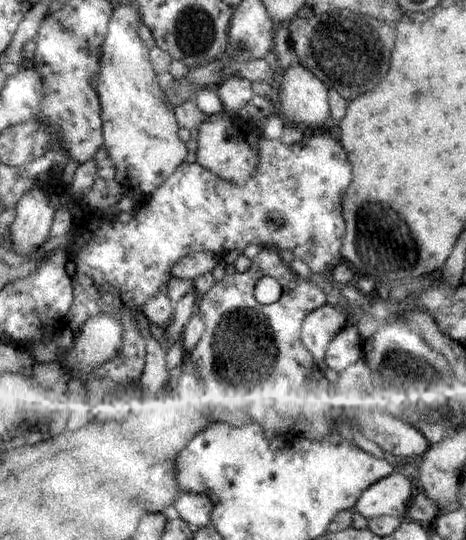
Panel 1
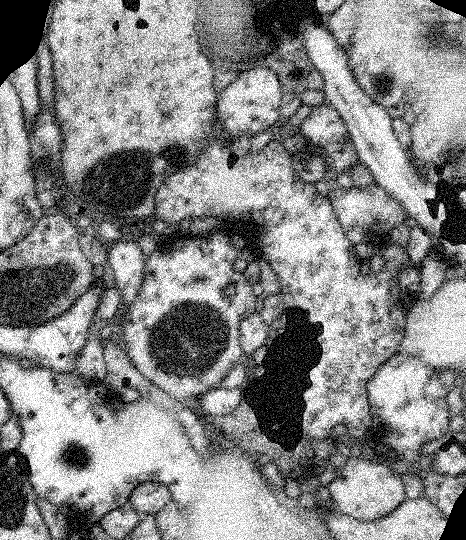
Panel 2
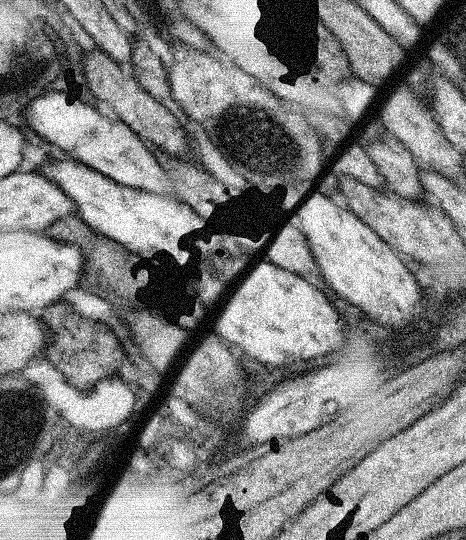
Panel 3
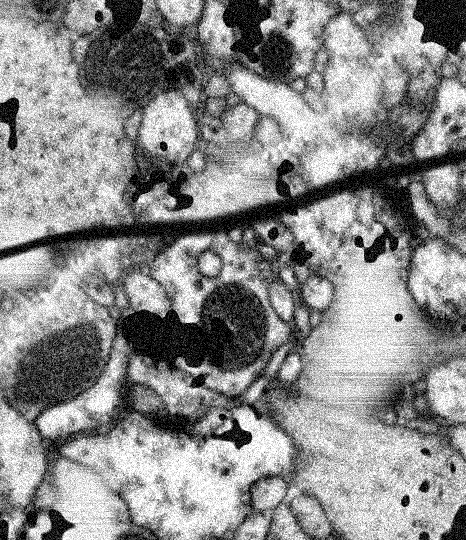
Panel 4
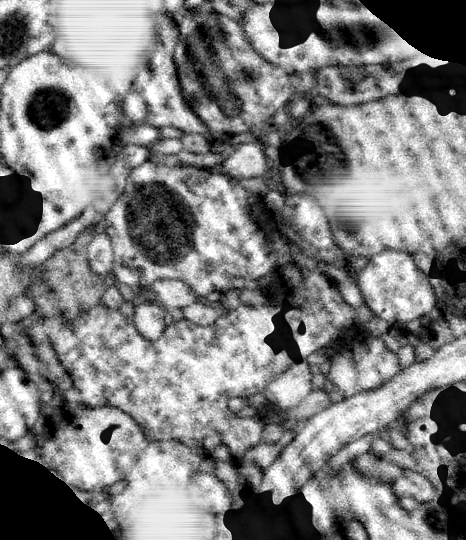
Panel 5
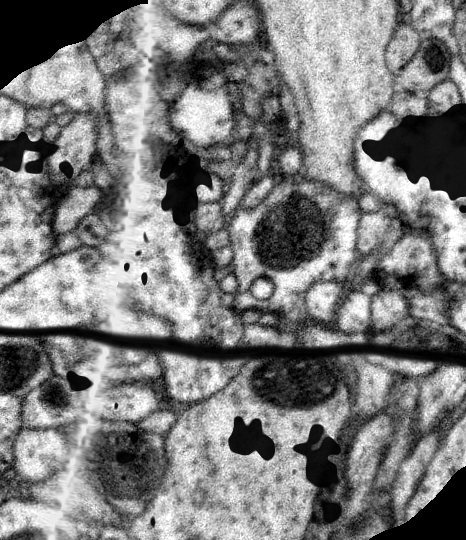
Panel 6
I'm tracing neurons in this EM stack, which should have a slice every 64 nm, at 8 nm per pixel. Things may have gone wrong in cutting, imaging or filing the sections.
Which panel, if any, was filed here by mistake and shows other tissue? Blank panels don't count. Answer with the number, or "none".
3

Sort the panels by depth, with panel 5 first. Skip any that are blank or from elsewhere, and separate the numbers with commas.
5, 2, 4, 1, 6

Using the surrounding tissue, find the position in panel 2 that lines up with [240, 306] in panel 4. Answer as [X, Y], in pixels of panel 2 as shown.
[209, 324]

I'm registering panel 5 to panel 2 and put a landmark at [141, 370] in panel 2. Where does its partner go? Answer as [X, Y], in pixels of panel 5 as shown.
[133, 178]

